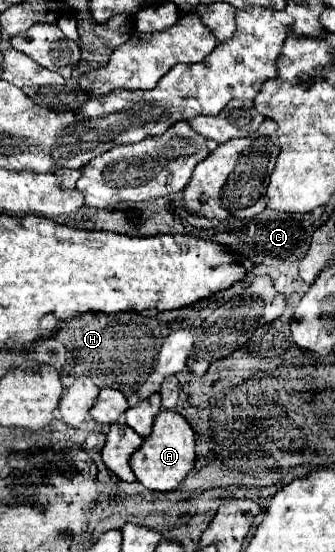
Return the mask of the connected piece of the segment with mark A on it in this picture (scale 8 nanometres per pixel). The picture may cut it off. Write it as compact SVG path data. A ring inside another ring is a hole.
M161 409L157 413L157 419L153 419L153 431L149 439L143 439L139 451L133 453L131 469L147 489L171 491L193 469L193 461L195 461L195 433L189 427L187 419L175 409L173 411Z

